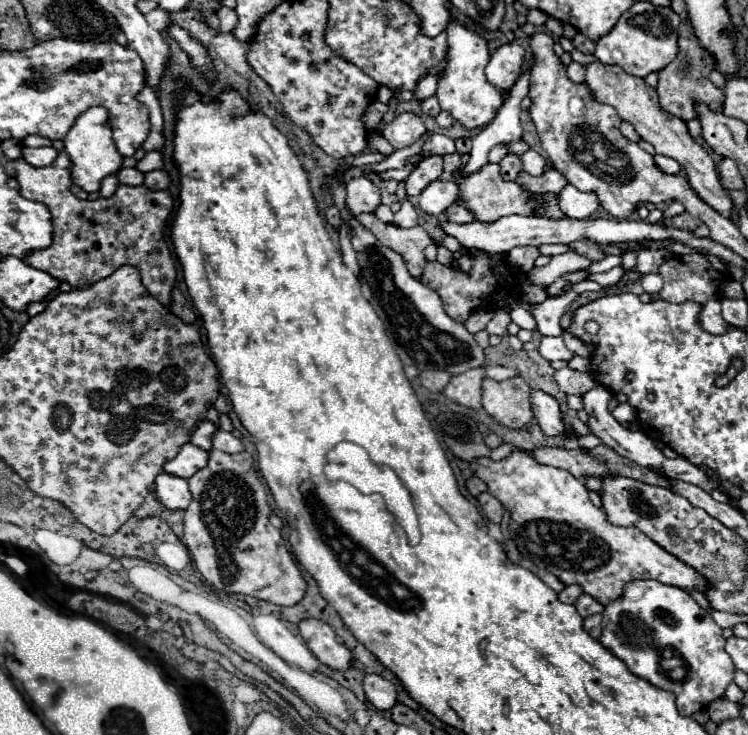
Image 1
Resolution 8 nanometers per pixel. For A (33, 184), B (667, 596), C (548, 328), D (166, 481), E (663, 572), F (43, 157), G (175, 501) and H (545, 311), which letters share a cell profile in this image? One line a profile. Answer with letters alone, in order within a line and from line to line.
A
B
C H
D G
E
F

